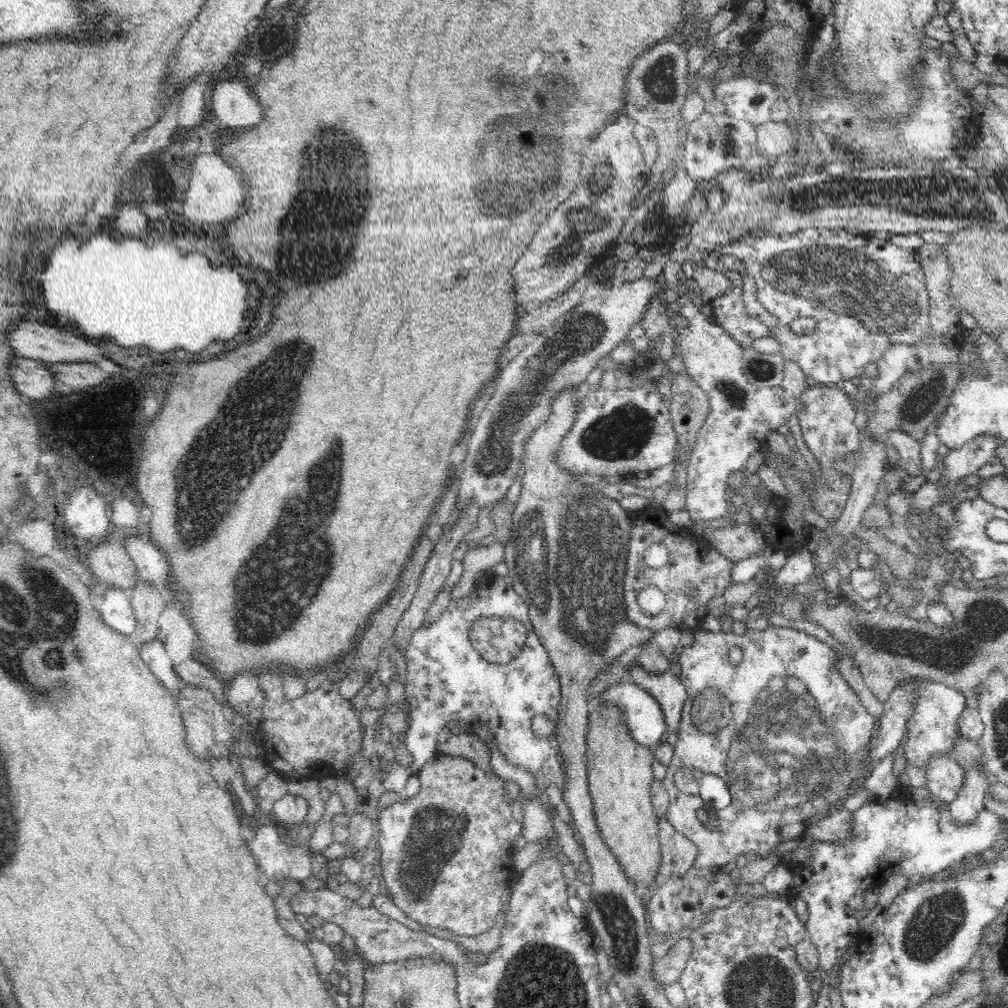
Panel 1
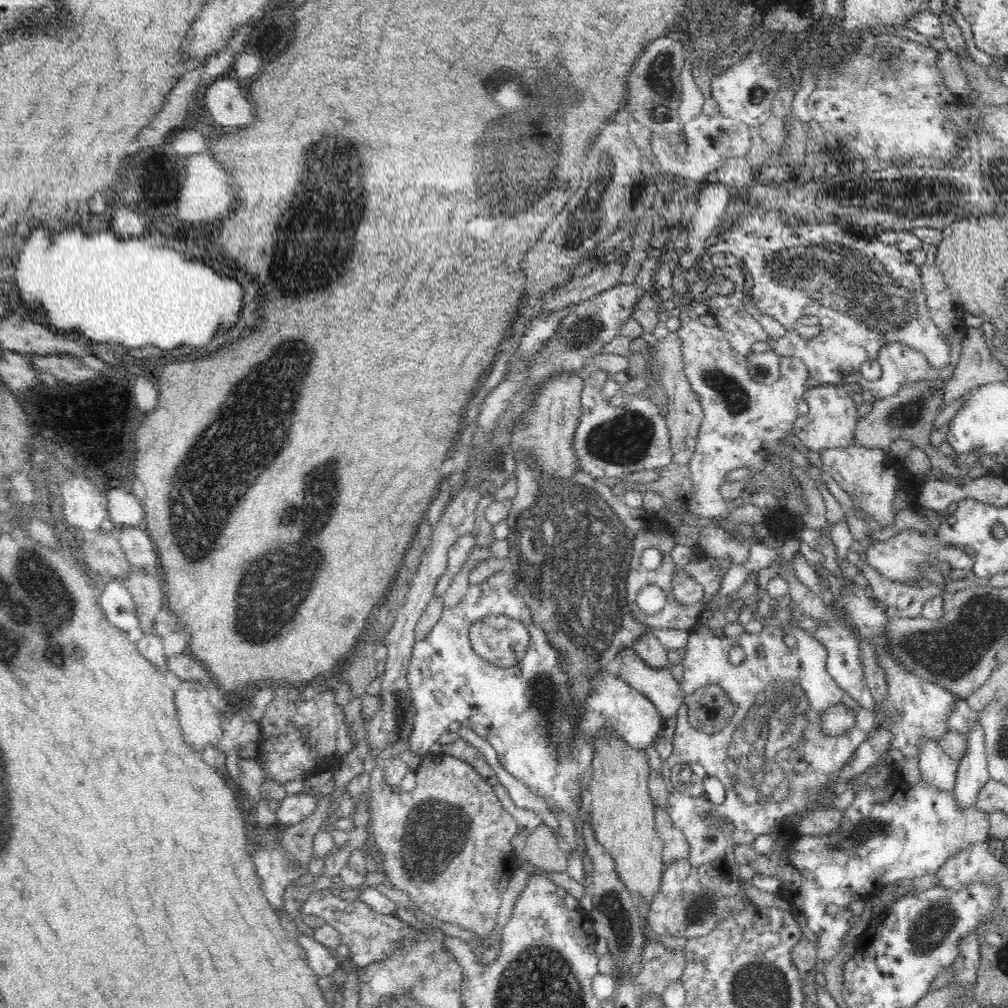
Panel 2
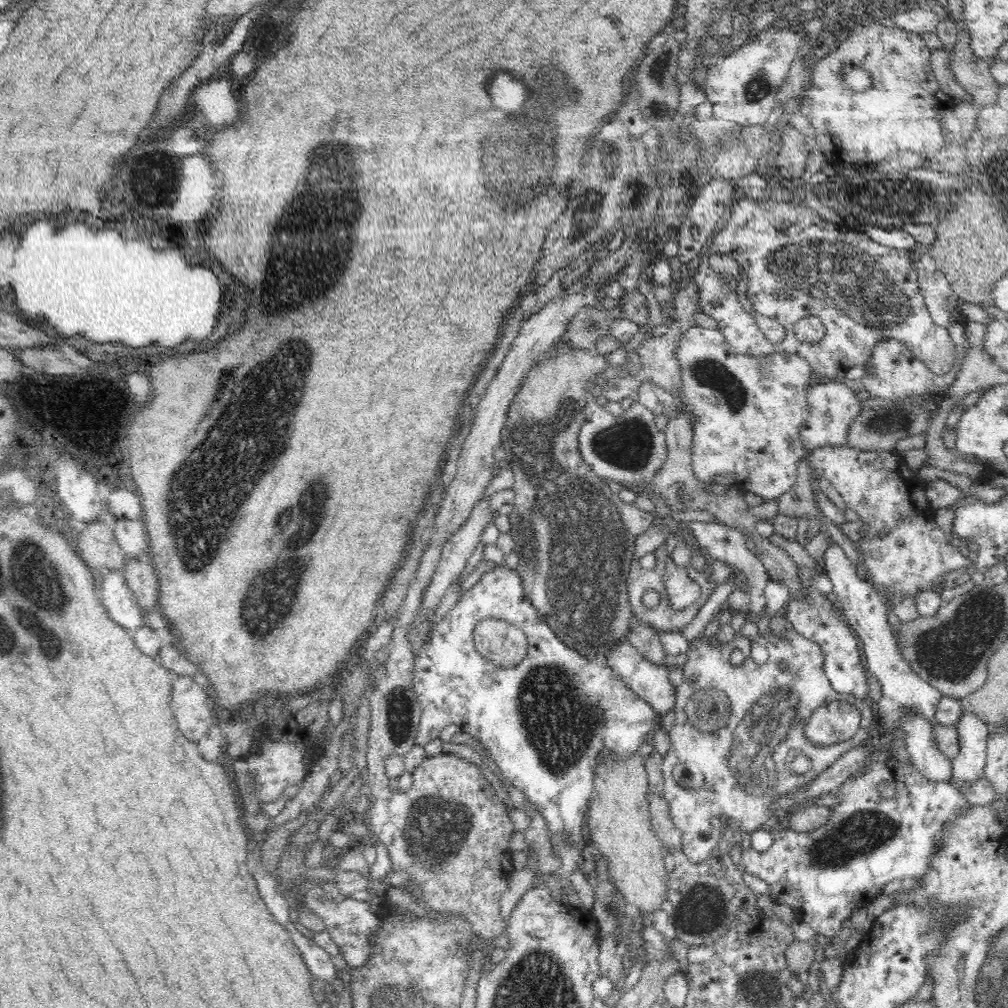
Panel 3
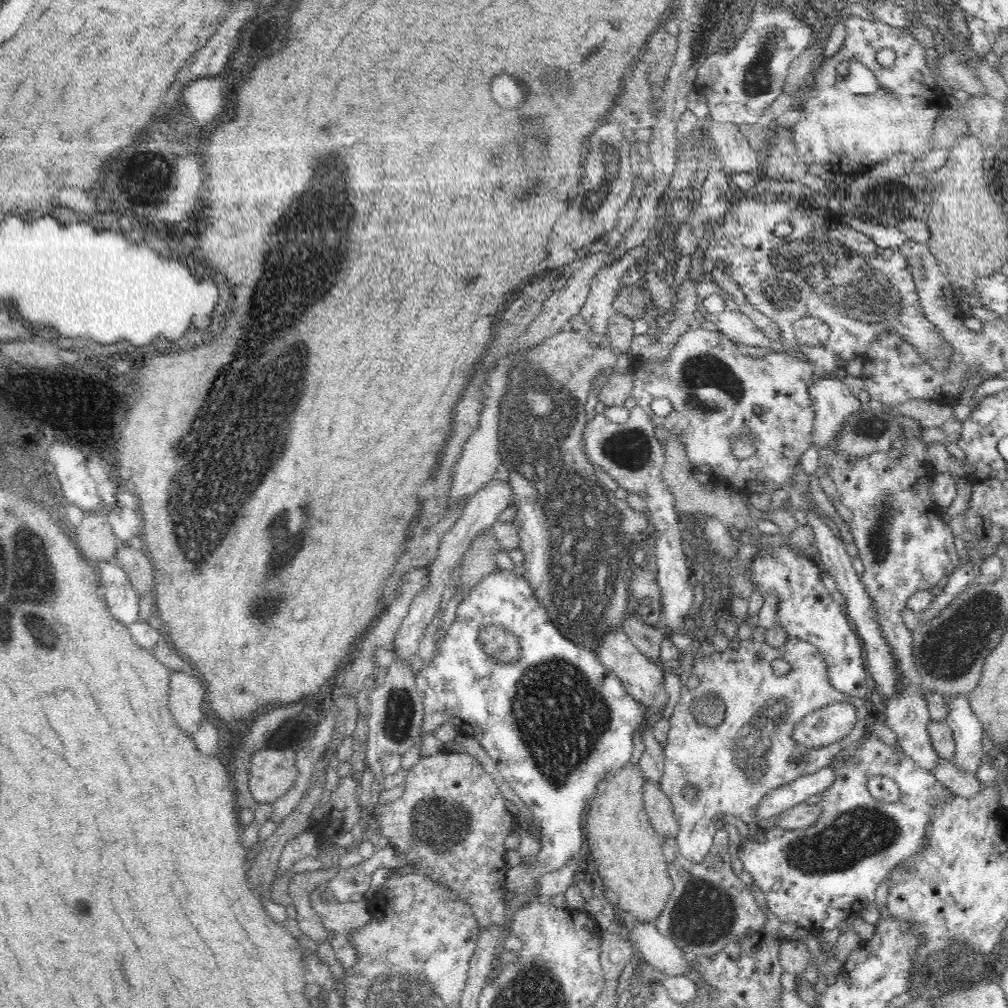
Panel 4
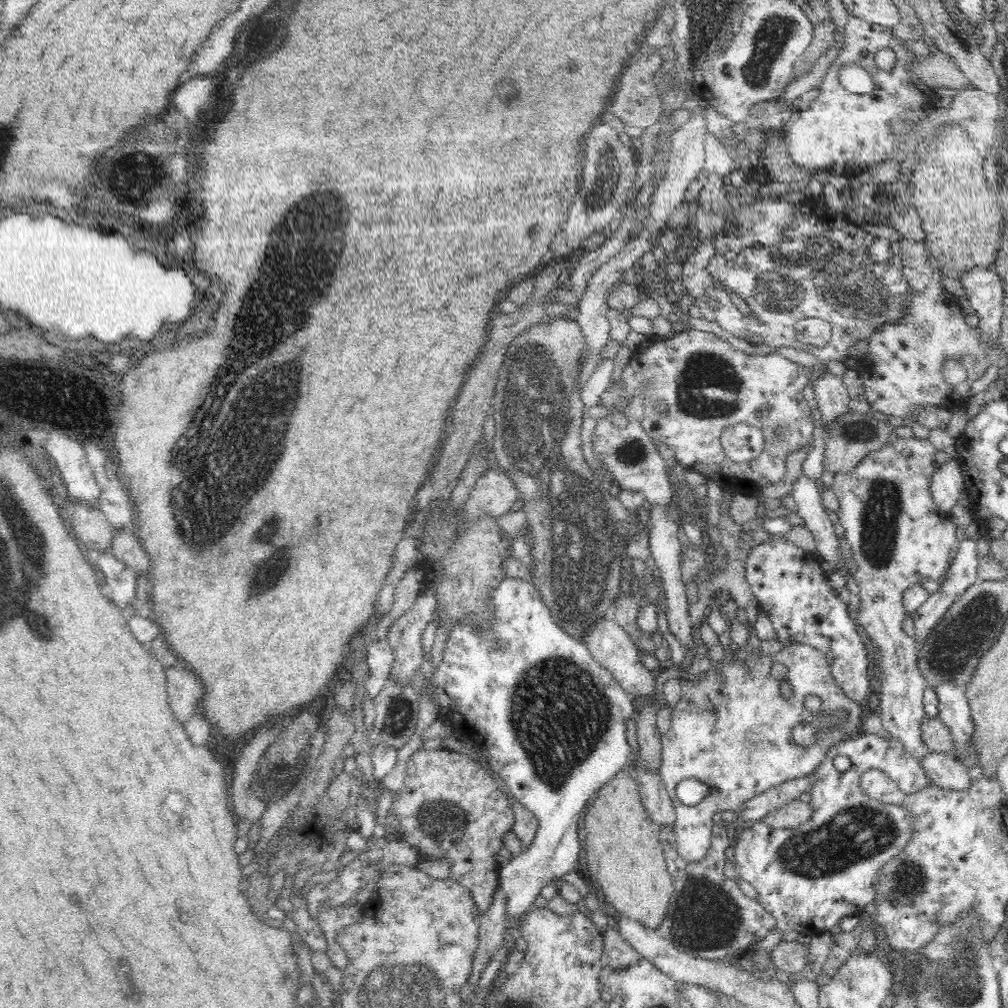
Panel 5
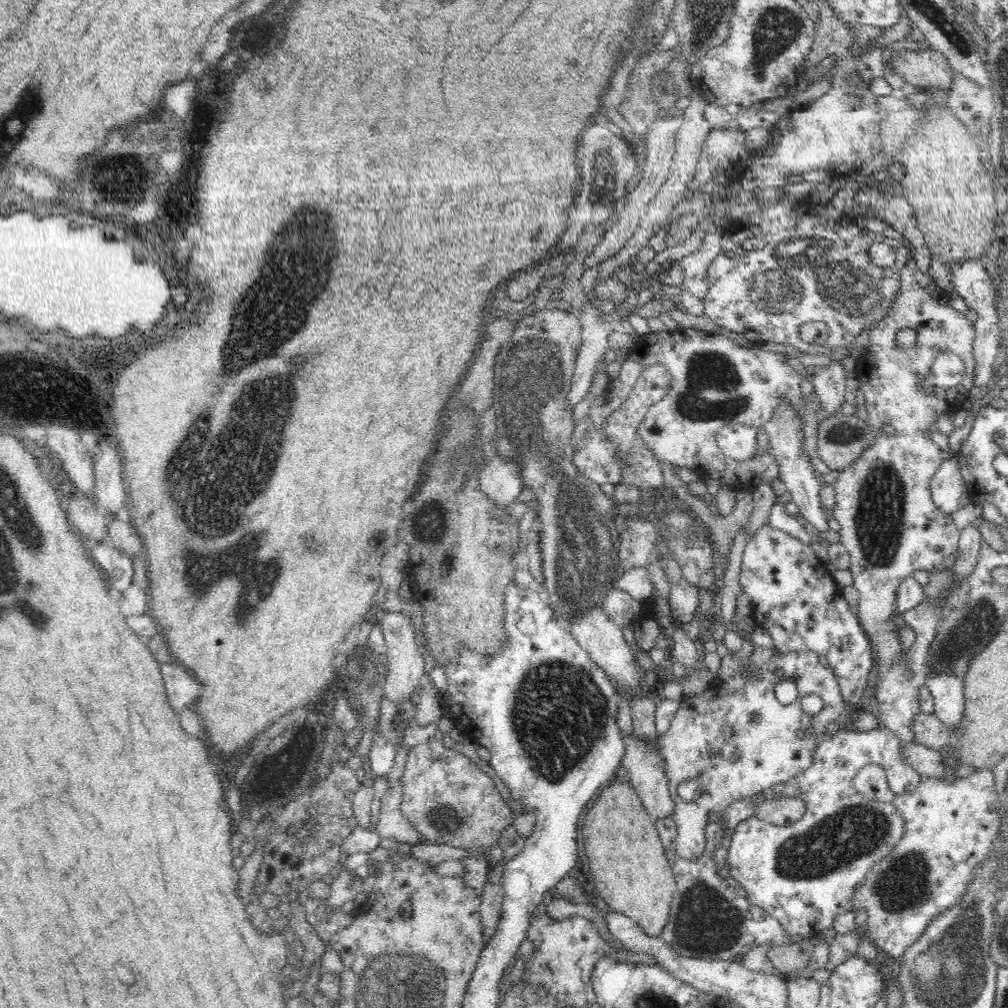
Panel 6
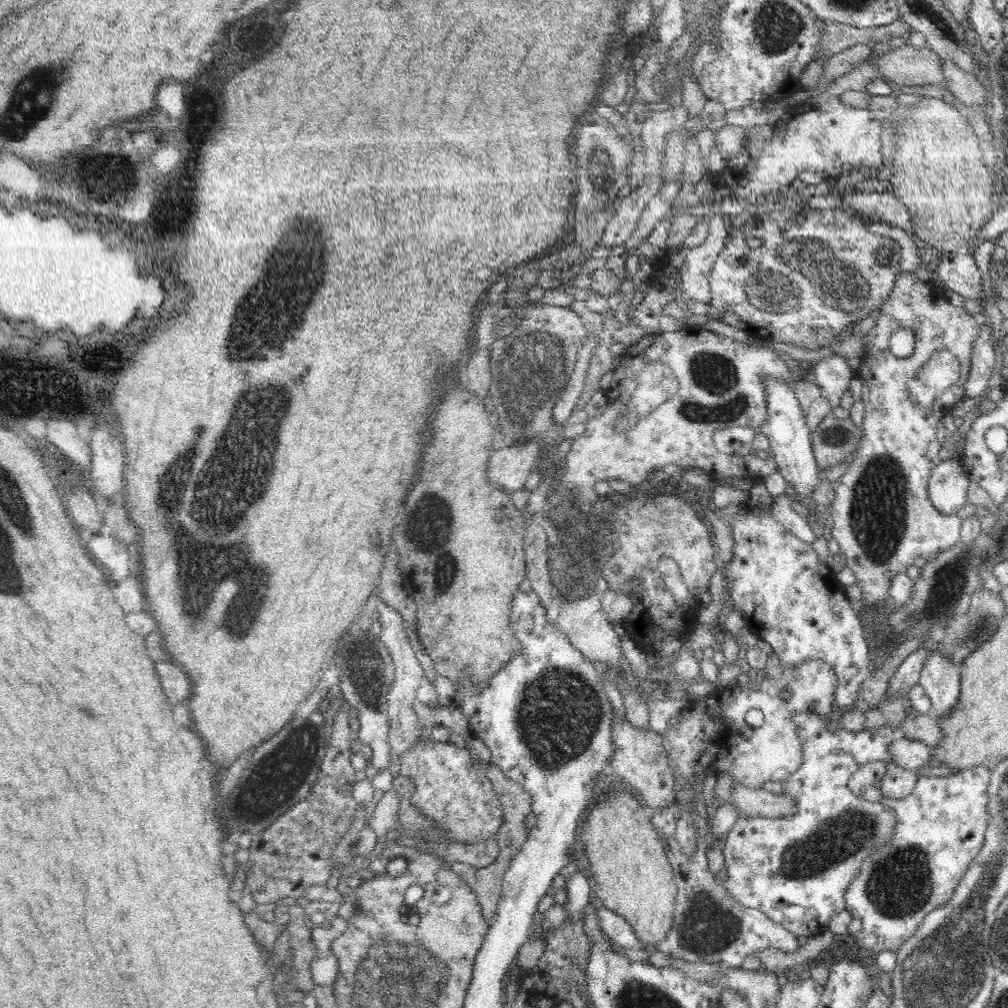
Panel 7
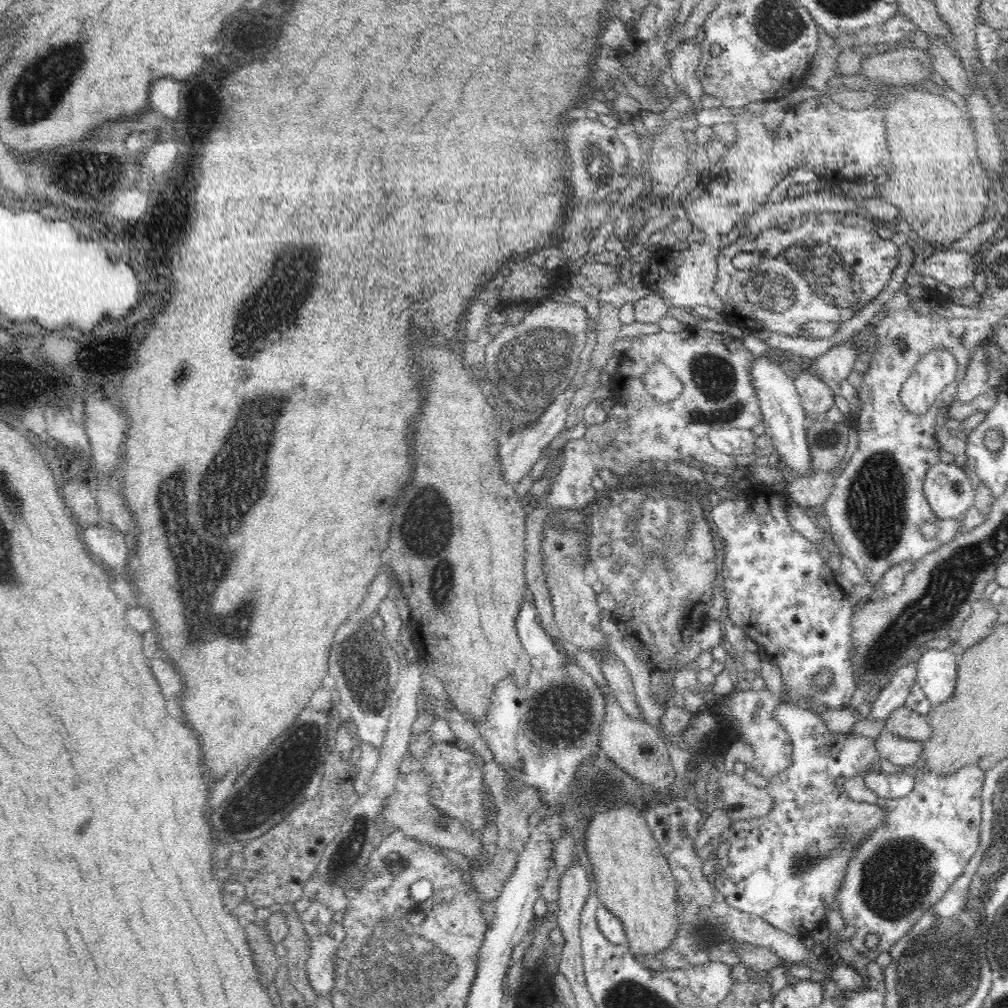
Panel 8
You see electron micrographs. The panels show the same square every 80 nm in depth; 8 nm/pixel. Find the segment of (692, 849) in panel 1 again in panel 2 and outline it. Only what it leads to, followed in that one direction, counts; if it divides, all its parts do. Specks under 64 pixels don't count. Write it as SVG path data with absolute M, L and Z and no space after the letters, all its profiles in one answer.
M655 805L655 829L657 835L663 842L664 869L667 867L667 864L670 864L672 861L680 859L689 860L689 844L684 836L684 833L678 827L674 826L666 808L662 808L658 805Z

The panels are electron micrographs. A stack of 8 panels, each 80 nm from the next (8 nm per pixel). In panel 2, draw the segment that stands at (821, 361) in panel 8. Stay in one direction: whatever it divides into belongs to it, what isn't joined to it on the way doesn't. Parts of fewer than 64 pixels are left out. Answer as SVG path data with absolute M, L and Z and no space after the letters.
M827 384L809 387L803 394L809 411L799 415L793 428L793 434L801 440L810 450L820 452L827 448L846 448L854 442L854 431L858 422L858 408L848 393L845 384Z

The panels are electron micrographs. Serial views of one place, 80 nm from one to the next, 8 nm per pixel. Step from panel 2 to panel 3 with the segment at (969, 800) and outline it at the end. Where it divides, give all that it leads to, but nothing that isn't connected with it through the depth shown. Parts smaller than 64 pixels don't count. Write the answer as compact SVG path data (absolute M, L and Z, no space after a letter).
M965 705L963 713L955 724L955 729L959 736L960 752L951 760L951 763L955 786L960 790L976 780L985 778L989 725L982 722Z

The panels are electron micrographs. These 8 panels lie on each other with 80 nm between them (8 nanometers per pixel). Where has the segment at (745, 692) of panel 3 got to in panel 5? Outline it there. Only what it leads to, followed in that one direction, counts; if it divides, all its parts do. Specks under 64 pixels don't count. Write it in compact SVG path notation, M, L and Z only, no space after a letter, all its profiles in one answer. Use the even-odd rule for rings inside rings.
M796 644L792 647L788 646L773 655L760 655L760 649L756 649L750 653L746 653L745 656L741 656L739 661L730 662L730 664L727 664L727 662L714 662L713 668L709 670L702 678L700 678L699 681L689 682L685 679L685 677L681 677L679 681L681 684L681 699L672 709L671 727L668 729L666 734L661 735L662 764L659 768L659 773L663 782L665 783L665 788L667 789L669 797L675 806L676 820L673 826L673 831L675 832L675 839L677 840L677 851L679 852L679 855L689 863L704 862L704 858L711 848L711 838L713 831L710 830L710 822L712 822L713 814L725 810L733 810L738 812L741 809L741 804L748 802L748 800L754 798L754 796L757 794L762 794L762 792L766 792L769 788L774 788L775 786L784 784L784 782L795 780L799 777L806 777L808 774L816 771L816 768L820 766L820 763L822 760L824 760L825 754L828 752L829 746L838 745L844 740L844 738L820 738L820 740L818 740L814 746L800 746L796 744L796 741L793 740L792 736L792 730L794 730L798 724L802 724L802 722L814 722L814 720L822 720L822 716L828 716L828 714L832 714L832 712L843 710L843 712L847 714L848 720L854 720L854 722L846 724L846 728L852 728L852 730L850 730L850 734L852 734L852 732L856 732L856 726L858 727L858 734L862 733L861 724L863 723L863 720L860 717L860 714L862 714L863 711L860 707L860 703L850 700L842 692L840 685L836 684L833 674L831 673L830 663L828 662L826 655L822 651L817 650L817 648L808 647L808 645ZM774 662L780 662L780 664L784 664L784 666L788 668L787 675L782 681L778 681L777 679L774 679L772 675L770 675L770 667L772 664L774 664ZM784 682L788 682L793 688L793 695L787 699L781 697L780 691L778 690L778 687ZM810 695L816 695L822 701L820 710L817 713L811 713L808 711L808 709L806 709L806 707L804 707L804 698ZM689 778L698 779L700 782L704 782L710 788L710 793L704 796L704 798L700 801L700 804L695 804L694 806L686 806L685 804L682 804L681 801L678 800L676 794L676 786L678 786L682 780Z

